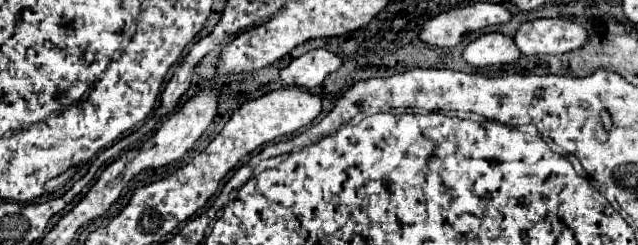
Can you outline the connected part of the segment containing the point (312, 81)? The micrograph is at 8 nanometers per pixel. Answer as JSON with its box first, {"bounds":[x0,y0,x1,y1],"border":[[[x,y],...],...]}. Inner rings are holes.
{"bounds":[281,49,341,89],"border":[[[313,49],[297,59],[293,59],[285,69],[281,69],[281,79],[285,85],[299,85],[313,89],[329,73],[341,65],[341,59],[327,49]]]}

